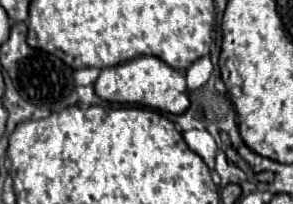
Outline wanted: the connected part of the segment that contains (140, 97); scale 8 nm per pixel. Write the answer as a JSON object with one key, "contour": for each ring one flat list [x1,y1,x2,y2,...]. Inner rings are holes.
{"contour":[[138,56,120,66,104,68,94,84,94,90,106,102,140,104,140,106,158,108,170,114,182,114,190,108,190,92,184,76,156,56]]}

